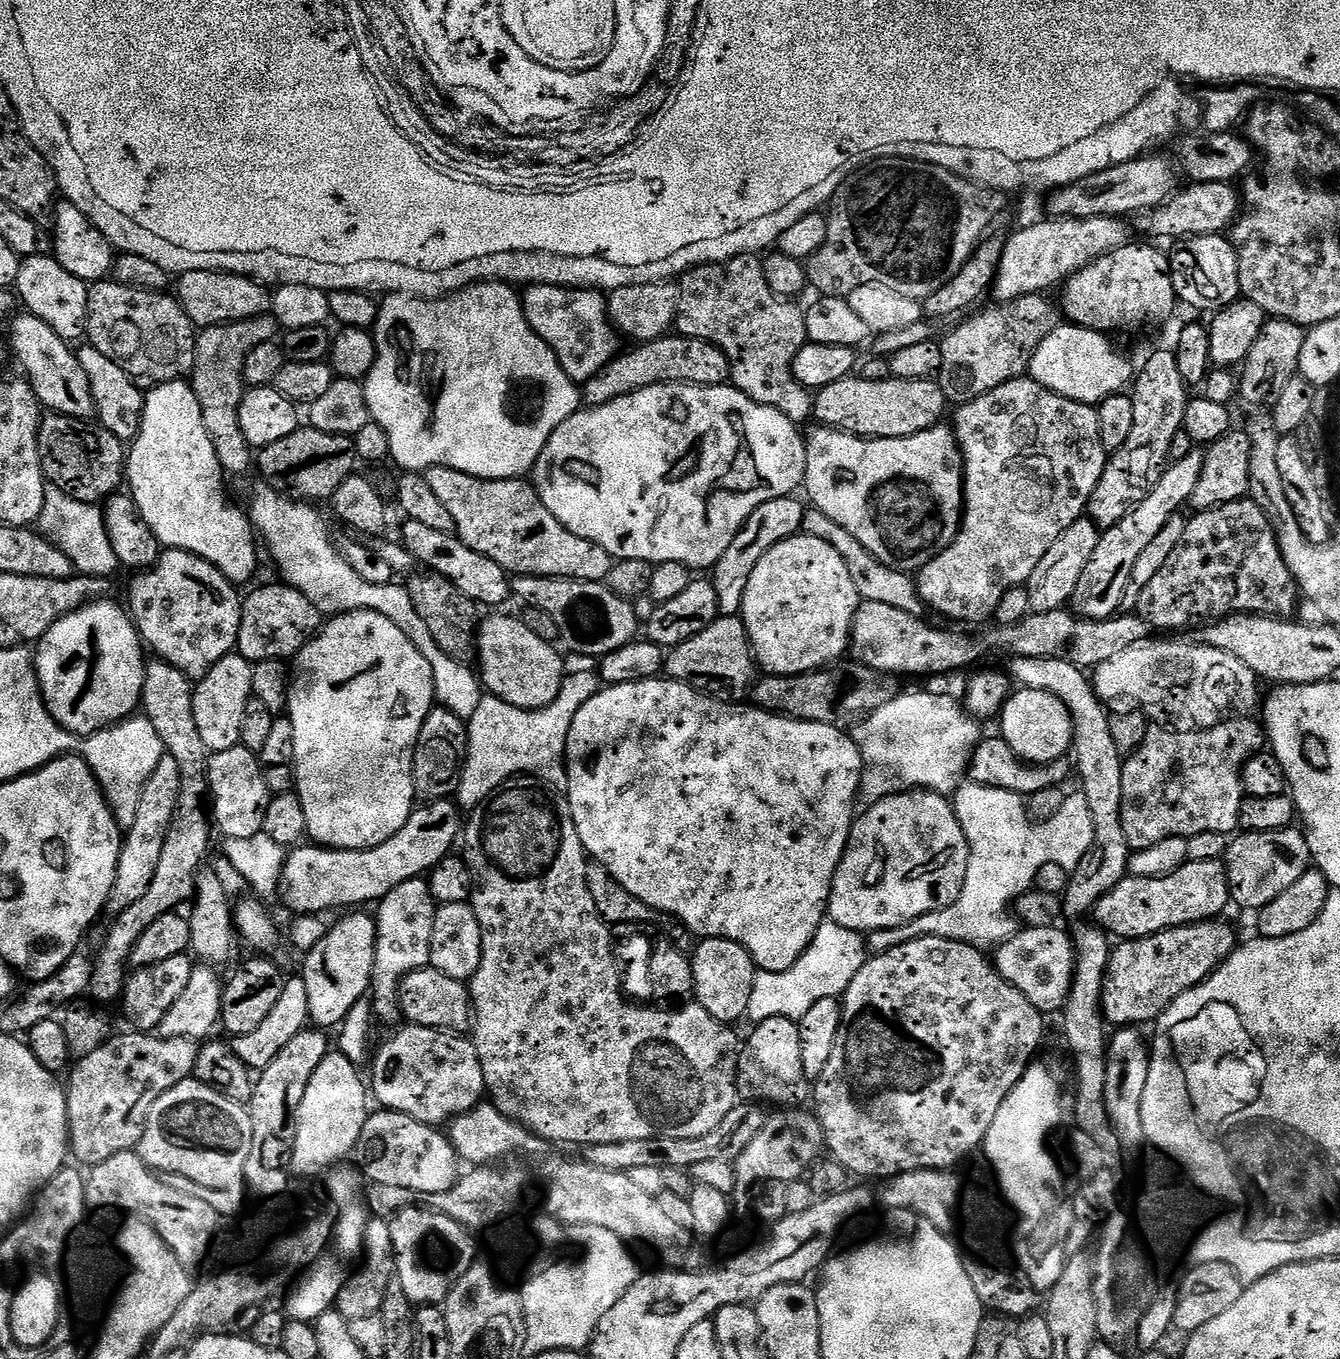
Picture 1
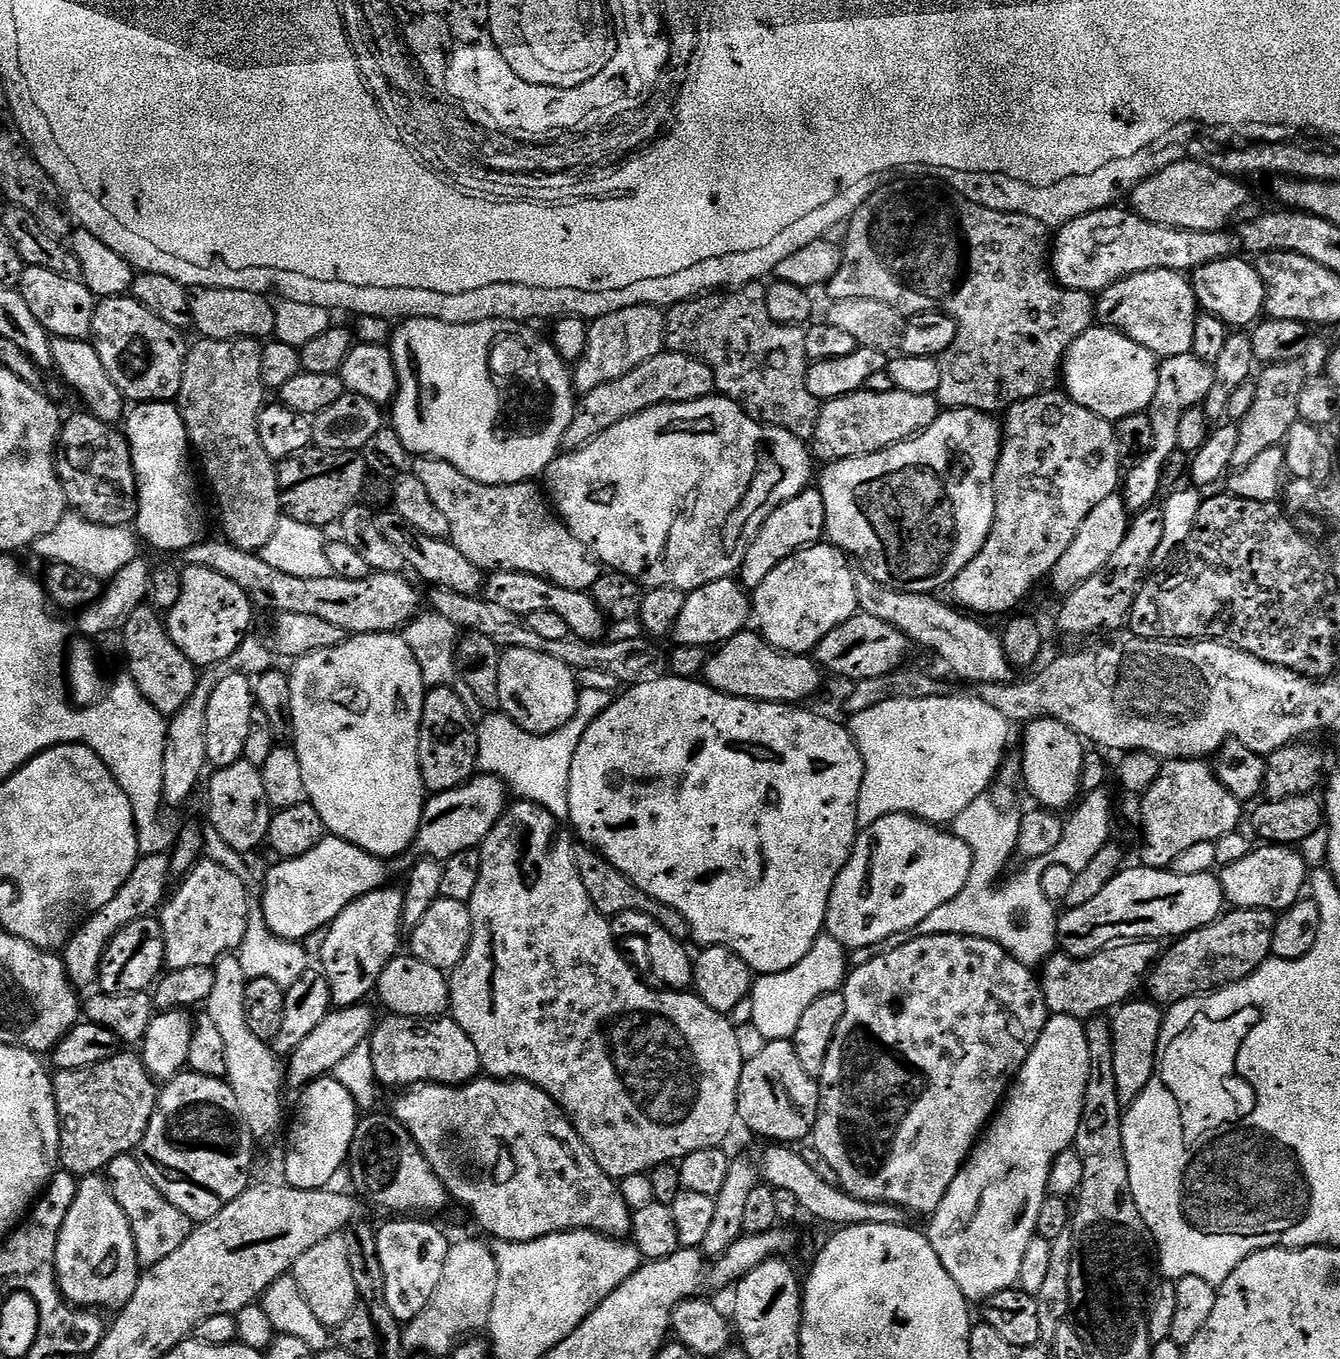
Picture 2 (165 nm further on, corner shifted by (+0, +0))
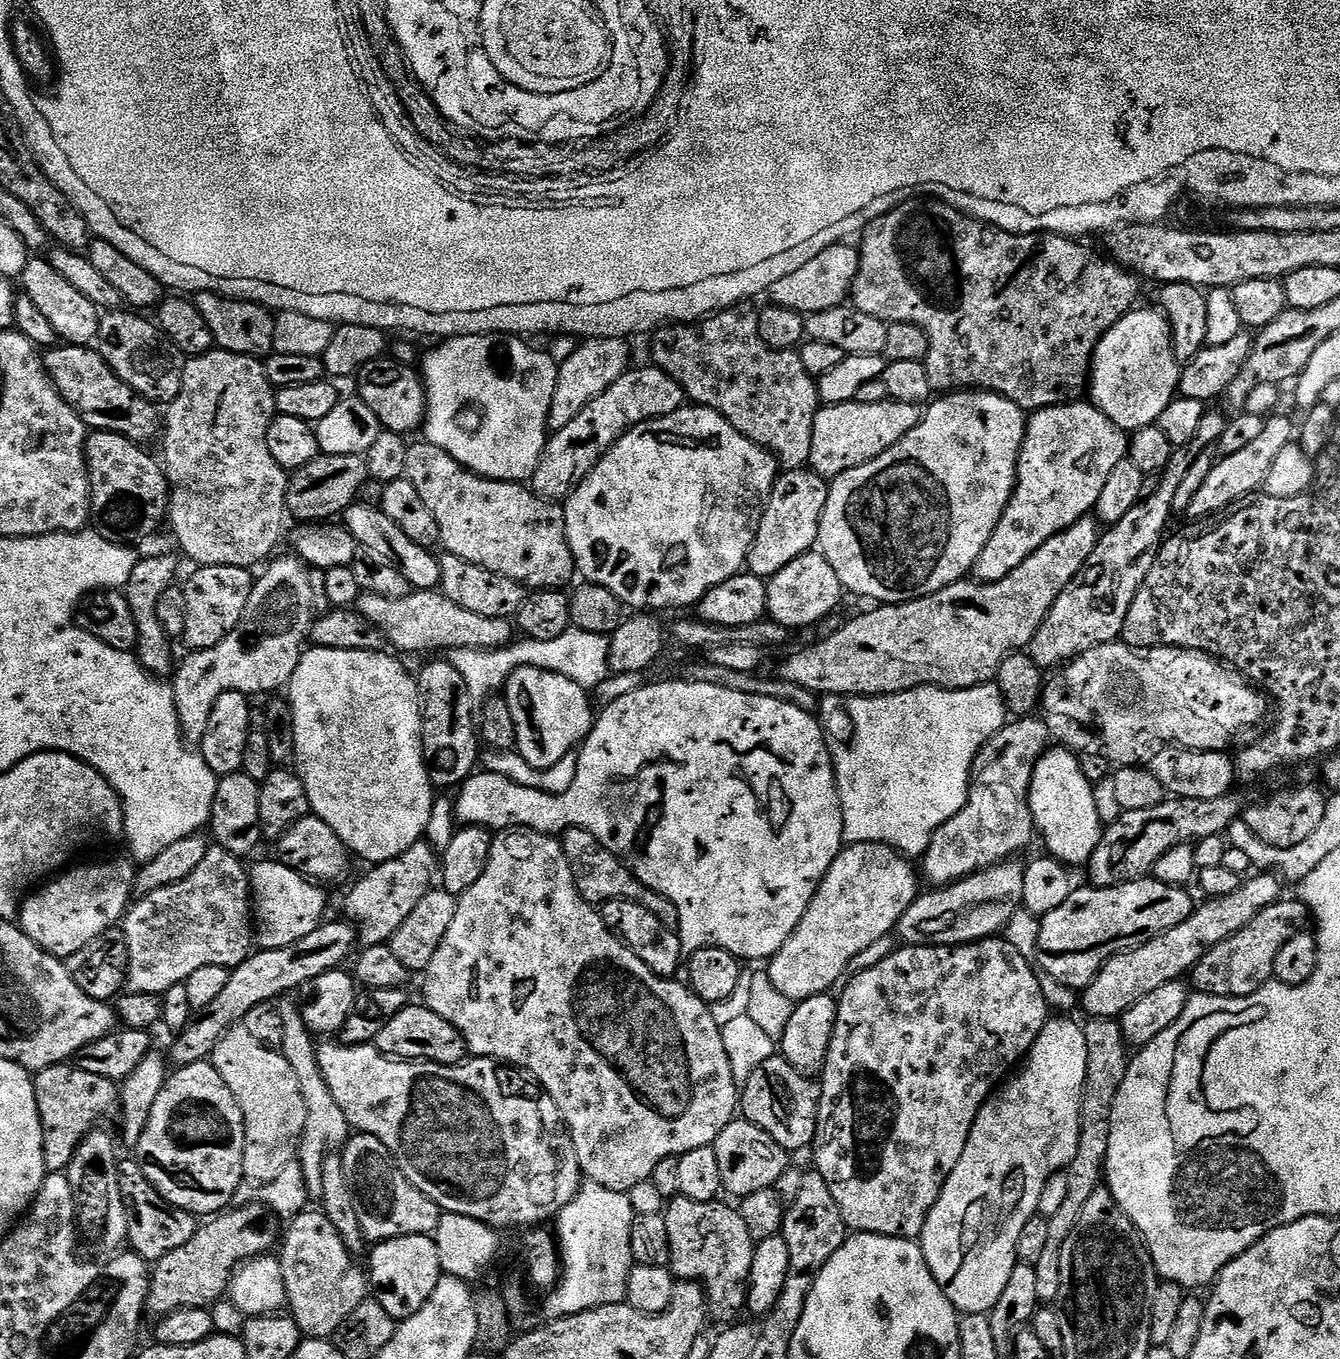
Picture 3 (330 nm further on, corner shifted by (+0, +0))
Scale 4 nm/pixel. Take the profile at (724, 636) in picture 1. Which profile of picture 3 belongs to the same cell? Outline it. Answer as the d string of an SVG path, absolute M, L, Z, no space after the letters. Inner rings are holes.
M1086 515L1074 526L1054 534L1054 538L1050 538L1050 542L1038 546L1038 550L1034 550L1034 554L1030 554L1030 558L1026 558L1026 562L1022 562L1022 566L1010 570L1010 574L996 584L985 584L972 578L965 578L956 581L955 584L946 586L942 590L938 590L934 594L923 596L917 600L907 600L901 604L880 604L873 607L876 608L873 612L864 612L861 616L846 621L833 636L826 637L817 648L808 648L805 652L798 652L794 656L786 657L780 664L779 679L794 682L798 686L806 686L806 690L810 690L820 698L830 696L893 696L899 692L909 692L915 688L931 688L933 686L949 688L957 692L958 690L977 688L983 684L993 683L1004 659L1014 652L1027 649L1028 644L1034 638L1034 634L1038 634L1042 622L1046 622L1046 614L1050 614L1054 602L1058 602L1058 594L1062 594L1062 590L1066 590L1066 586L1070 586L1070 582L1074 582L1074 578L1084 569L1090 554L1094 554L1094 546L1098 546L1101 535L1101 525L1091 515Z

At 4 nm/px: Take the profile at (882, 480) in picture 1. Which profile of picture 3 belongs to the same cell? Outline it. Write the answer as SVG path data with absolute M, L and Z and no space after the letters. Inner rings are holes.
M965 390L941 395L933 399L927 405L924 420L902 438L886 454L858 466L854 470L846 470L846 474L836 477L831 481L828 497L826 498L826 510L822 514L820 523L819 551L834 566L834 574L838 574L841 589L853 592L856 596L865 596L868 600L876 600L880 604L901 604L907 600L917 600L923 596L934 594L946 586L963 580L975 569L978 554L990 542L1006 506L1010 502L1012 492L1016 488L1016 467L1020 461L1020 452L1024 448L1024 430L1026 427L1026 413L1014 402L997 392L983 390Z

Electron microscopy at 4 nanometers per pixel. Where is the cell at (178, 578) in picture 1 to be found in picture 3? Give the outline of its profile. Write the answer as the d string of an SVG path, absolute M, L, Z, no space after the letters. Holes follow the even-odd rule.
M200 566L195 571L188 584L183 585L187 618L182 640L192 650L218 646L218 642L222 642L222 638L226 638L226 634L230 634L230 630L234 630L238 622L242 622L254 583L253 573L238 566Z

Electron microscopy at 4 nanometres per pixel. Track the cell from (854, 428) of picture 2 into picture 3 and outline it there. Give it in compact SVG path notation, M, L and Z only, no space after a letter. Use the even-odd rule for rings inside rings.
M890 399L873 403L851 400L845 404L825 404L814 418L814 438L810 442L808 464L812 471L817 472L822 479L831 482L836 477L846 474L846 470L854 470L882 454L886 454L886 450L890 450L890 446L902 442L902 438L906 438L906 434L910 434L910 430L914 430L914 426L918 426L924 420L924 414L925 409L919 404Z

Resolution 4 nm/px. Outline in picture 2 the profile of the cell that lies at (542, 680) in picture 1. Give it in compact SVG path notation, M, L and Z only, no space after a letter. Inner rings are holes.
M504 648L500 653L498 666L498 694L503 715L508 716L522 730L532 732L536 736L545 736L572 720L576 713L576 697L578 695L577 673L566 667L558 658L550 658L550 654L542 654L538 650L526 648Z

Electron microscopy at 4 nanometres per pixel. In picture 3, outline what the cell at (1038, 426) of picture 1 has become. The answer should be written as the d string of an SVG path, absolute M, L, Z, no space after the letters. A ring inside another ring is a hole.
M1091 402L1059 404L1031 413L1026 420L1024 448L1016 467L1016 488L990 542L986 542L982 554L978 554L975 579L985 584L998 583L1010 574L1010 570L1022 566L1038 546L1050 542L1054 534L1074 526L1082 517L1089 515L1102 494L1102 486L1106 486L1106 478L1110 478L1118 462L1126 459L1128 441L1124 429L1110 422L1103 410Z

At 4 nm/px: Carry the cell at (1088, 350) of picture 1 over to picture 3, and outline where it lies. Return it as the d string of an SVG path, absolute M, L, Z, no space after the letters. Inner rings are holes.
M1140 306L1127 312L1098 342L1092 355L1091 403L1128 434L1157 423L1180 387L1182 365L1172 347L1172 326L1163 312L1152 308Z

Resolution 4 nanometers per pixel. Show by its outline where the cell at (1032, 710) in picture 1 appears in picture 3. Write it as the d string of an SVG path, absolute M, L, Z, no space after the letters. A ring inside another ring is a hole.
M1049 747L1036 764L1028 795L1030 814L1036 824L1036 832L1044 835L1044 844L1052 859L1065 866L1087 865L1098 842L1104 836L1105 825L1096 805L1096 789L1082 774L1080 756L1071 748Z

